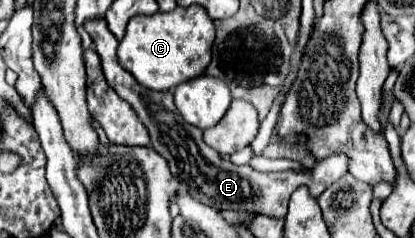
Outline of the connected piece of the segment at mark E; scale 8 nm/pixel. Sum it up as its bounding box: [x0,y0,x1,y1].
[85,18,347,218]

